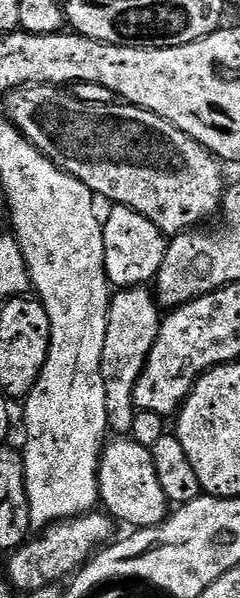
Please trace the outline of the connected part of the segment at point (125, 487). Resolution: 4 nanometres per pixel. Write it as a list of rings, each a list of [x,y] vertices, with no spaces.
[[[116,438],[112,443],[107,443],[101,452],[99,466],[99,492],[103,509],[119,523],[126,523],[130,528],[152,528],[167,519],[170,512],[170,503],[164,491],[157,485],[159,480],[153,464],[152,451],[142,447],[140,443],[131,438]]]

